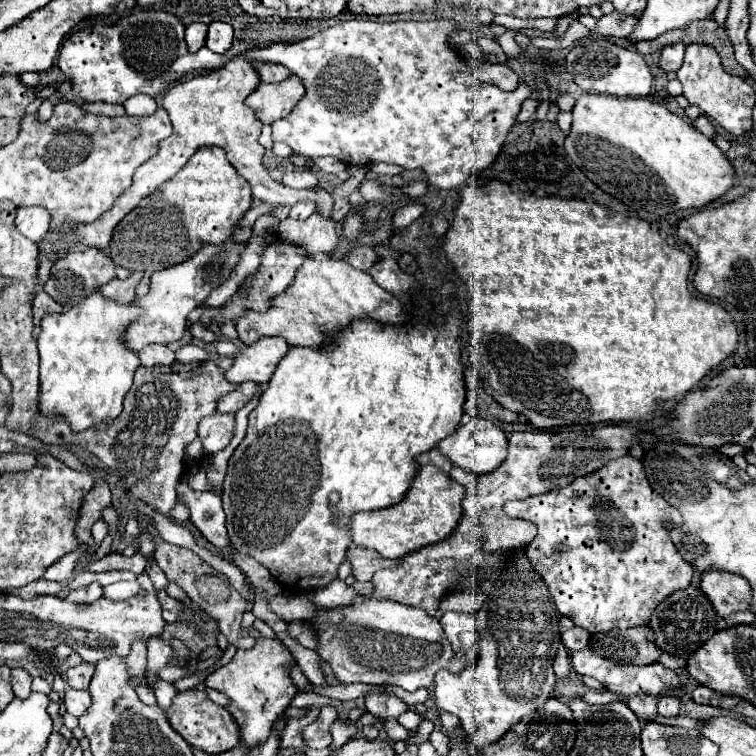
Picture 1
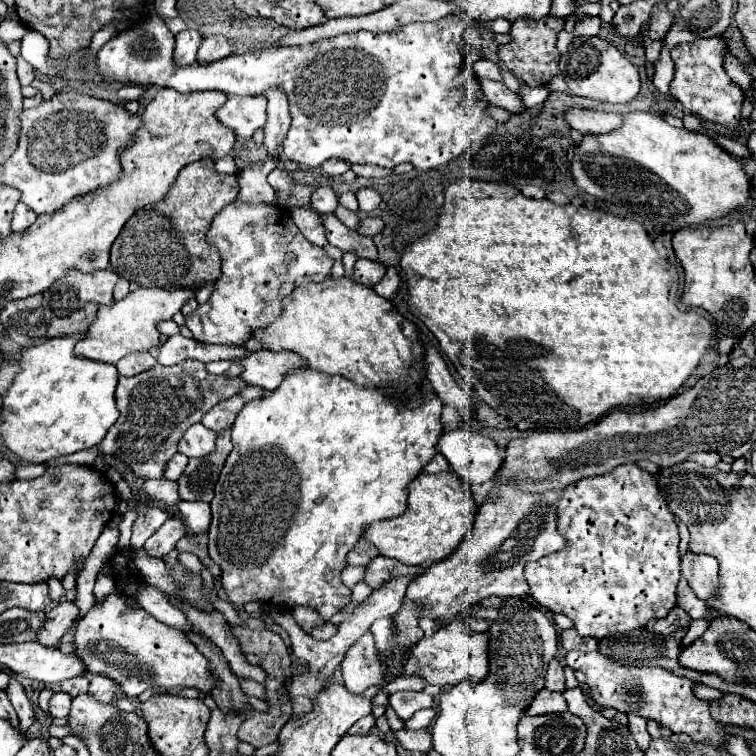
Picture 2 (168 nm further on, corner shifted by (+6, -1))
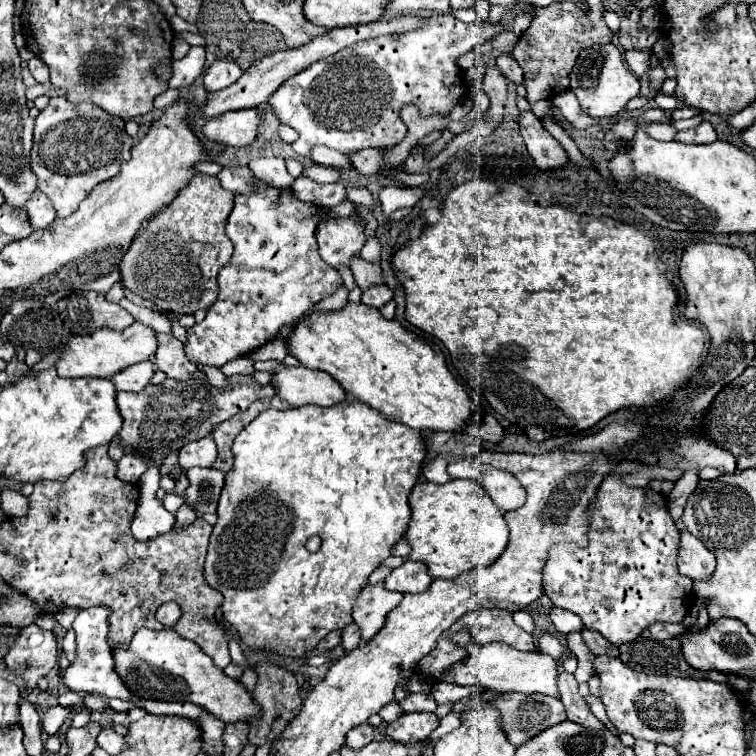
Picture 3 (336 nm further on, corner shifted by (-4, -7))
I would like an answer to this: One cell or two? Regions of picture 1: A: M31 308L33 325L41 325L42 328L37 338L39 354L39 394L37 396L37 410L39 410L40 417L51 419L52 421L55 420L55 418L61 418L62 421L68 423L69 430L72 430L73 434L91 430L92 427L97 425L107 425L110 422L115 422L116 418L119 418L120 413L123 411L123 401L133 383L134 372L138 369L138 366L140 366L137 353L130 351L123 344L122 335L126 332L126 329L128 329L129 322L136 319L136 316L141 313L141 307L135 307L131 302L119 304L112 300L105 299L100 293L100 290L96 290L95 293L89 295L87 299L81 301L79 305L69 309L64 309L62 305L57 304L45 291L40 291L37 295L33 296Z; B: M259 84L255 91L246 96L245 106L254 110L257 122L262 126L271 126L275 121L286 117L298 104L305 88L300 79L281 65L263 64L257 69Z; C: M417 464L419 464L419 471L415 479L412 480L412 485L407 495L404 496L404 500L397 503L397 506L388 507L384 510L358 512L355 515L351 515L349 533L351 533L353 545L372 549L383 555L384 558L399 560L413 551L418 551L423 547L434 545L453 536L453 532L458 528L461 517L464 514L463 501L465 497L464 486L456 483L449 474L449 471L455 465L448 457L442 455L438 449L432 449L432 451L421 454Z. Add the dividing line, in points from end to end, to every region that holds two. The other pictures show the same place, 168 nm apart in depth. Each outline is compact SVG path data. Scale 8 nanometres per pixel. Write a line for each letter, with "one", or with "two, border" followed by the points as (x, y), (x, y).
A: two, border (64, 310), (59, 313), (46, 314), (41, 319), (41, 324)
B: two, border (292, 76), (277, 83), (259, 82)
C: two, border (419, 466), (429, 463), (434, 464), (448, 474)

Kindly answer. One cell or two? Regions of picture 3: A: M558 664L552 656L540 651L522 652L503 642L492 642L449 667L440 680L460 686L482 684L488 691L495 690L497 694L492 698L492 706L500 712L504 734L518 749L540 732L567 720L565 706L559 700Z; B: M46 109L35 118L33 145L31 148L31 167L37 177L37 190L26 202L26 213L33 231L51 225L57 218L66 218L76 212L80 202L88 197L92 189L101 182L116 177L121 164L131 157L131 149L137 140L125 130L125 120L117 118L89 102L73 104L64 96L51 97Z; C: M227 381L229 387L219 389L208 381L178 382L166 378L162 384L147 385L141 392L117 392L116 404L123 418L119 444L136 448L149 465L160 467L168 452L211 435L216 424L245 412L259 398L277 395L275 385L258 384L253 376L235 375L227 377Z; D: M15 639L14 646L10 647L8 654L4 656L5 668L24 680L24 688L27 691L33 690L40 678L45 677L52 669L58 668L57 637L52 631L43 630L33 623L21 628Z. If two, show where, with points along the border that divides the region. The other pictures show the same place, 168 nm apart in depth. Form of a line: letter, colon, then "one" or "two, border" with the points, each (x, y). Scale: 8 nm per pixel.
A: two, border (497, 693), (509, 692), (511, 690), (521, 693), (538, 692), (558, 698)
B: two, border (37, 190), (45, 195), (57, 216)
C: one
D: one

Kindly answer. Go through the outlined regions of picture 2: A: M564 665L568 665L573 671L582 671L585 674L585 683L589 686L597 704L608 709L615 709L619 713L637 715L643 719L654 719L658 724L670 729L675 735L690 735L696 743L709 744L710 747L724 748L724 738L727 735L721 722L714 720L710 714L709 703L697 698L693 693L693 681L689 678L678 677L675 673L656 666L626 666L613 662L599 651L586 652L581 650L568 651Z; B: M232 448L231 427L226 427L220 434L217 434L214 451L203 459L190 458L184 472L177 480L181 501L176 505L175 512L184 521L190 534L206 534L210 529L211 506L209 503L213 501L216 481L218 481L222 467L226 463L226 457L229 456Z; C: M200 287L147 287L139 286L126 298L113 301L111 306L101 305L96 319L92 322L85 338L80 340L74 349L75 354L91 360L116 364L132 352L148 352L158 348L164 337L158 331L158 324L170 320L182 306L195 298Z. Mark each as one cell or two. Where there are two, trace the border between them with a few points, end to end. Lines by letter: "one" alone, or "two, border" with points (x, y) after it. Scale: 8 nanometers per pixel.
A: one
B: two, border (181, 500), (201, 500), (208, 503)
C: one

